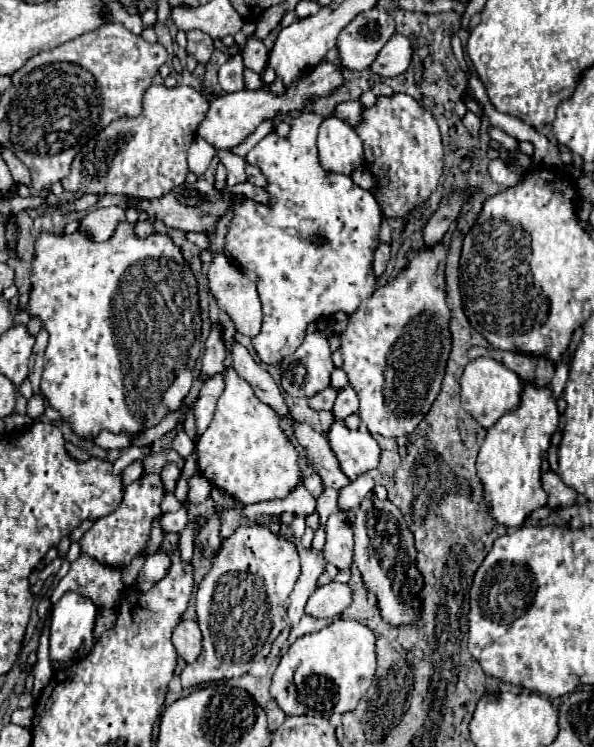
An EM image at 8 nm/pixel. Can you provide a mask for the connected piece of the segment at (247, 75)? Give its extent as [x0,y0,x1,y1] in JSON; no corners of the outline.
[244,70,264,90]

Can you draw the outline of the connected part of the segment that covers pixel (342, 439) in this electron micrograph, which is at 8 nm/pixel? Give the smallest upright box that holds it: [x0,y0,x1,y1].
[328,420,380,480]

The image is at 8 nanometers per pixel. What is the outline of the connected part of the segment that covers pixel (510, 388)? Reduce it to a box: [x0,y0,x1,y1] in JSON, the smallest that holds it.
[460,358,522,428]

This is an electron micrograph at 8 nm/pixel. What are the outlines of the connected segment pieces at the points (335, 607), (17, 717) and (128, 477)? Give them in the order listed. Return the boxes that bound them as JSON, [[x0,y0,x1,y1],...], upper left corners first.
[[306,582,352,618],[12,708,32,728],[122,462,144,486]]

